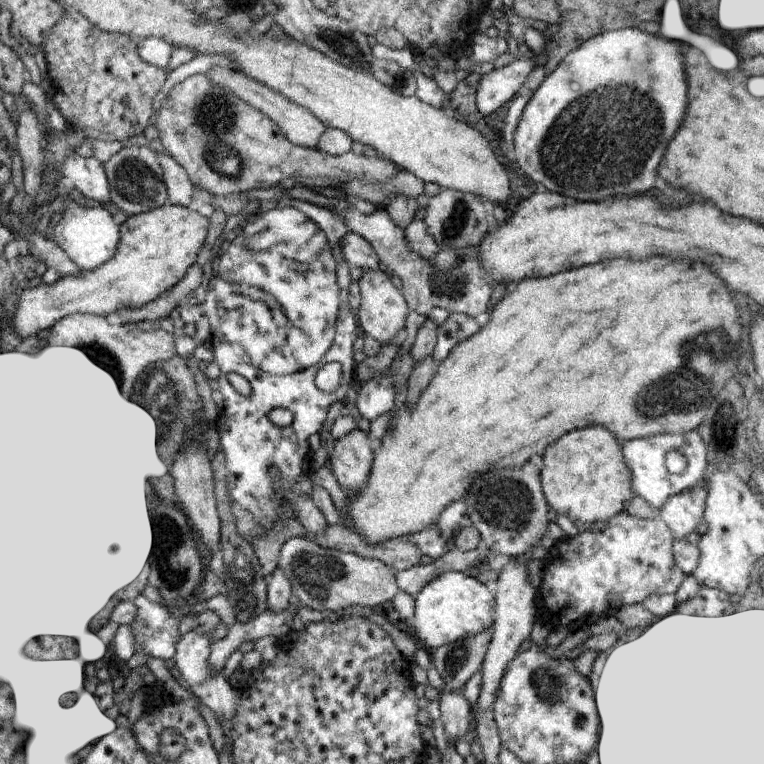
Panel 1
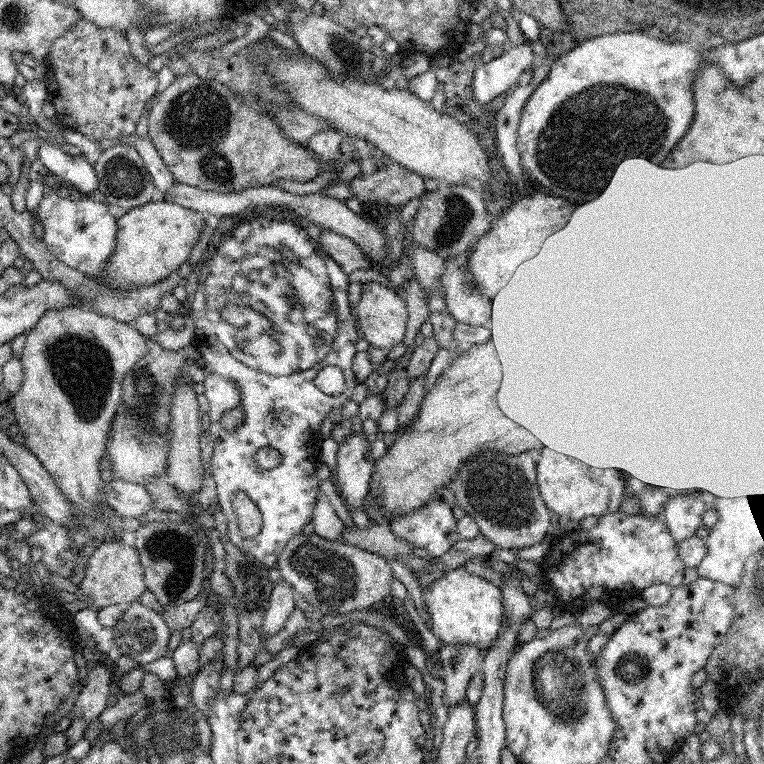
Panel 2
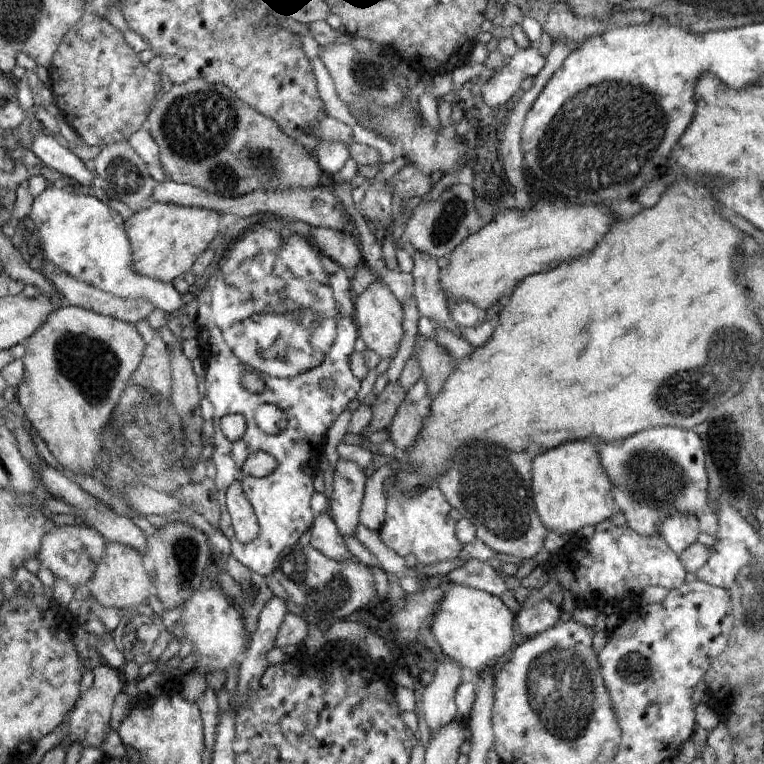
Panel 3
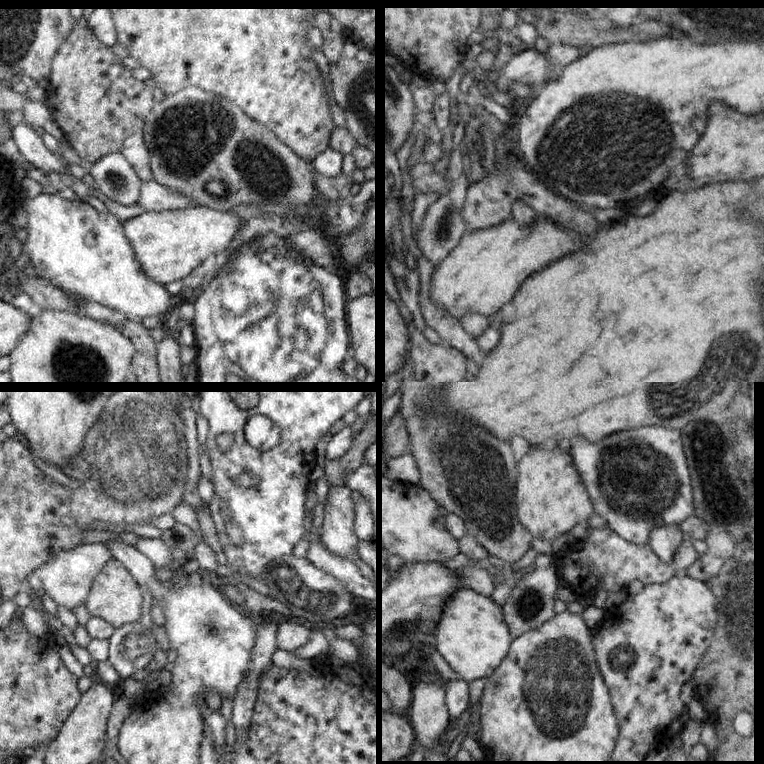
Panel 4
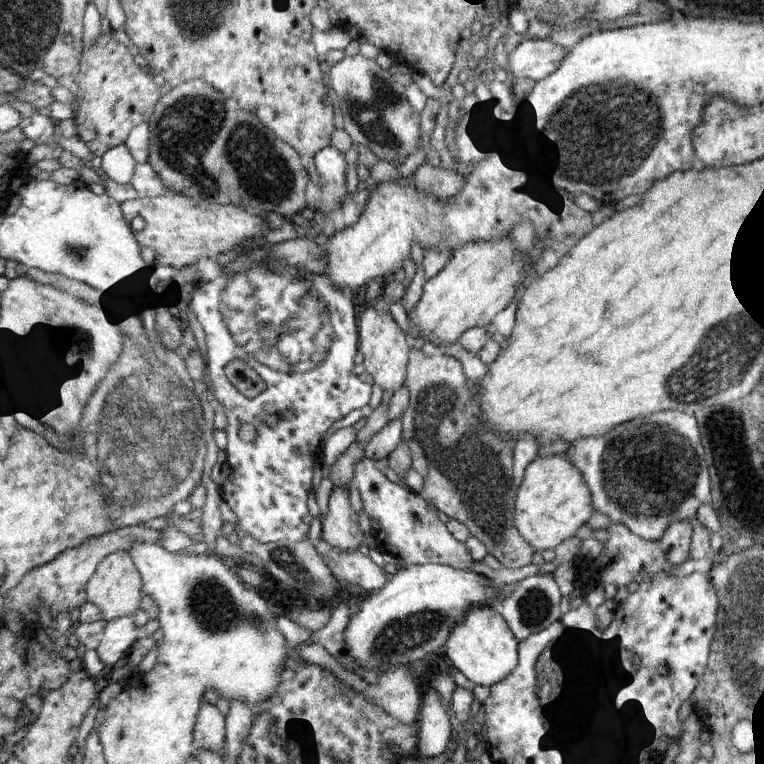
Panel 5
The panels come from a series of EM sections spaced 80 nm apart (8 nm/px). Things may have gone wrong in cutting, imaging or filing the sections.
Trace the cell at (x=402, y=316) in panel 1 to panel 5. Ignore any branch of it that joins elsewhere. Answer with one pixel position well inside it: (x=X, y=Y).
(x=385, y=348)

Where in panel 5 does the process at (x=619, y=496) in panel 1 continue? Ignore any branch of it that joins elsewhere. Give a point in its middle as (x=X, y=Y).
(x=554, y=505)

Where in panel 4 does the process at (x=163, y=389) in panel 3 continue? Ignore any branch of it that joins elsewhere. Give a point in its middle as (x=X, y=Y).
(x=145, y=365)

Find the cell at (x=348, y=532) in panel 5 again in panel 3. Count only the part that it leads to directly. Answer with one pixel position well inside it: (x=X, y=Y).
(x=350, y=478)

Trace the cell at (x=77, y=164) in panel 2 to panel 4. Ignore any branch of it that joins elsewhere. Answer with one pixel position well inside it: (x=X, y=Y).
(x=28, y=139)

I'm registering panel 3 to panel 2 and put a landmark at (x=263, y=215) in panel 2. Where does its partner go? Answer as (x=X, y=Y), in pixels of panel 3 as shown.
(x=272, y=215)

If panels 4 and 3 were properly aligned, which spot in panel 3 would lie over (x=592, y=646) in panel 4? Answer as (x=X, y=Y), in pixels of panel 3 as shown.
(x=600, y=650)

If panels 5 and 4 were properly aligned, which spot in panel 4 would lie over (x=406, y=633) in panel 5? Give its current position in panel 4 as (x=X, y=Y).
(x=398, y=633)

